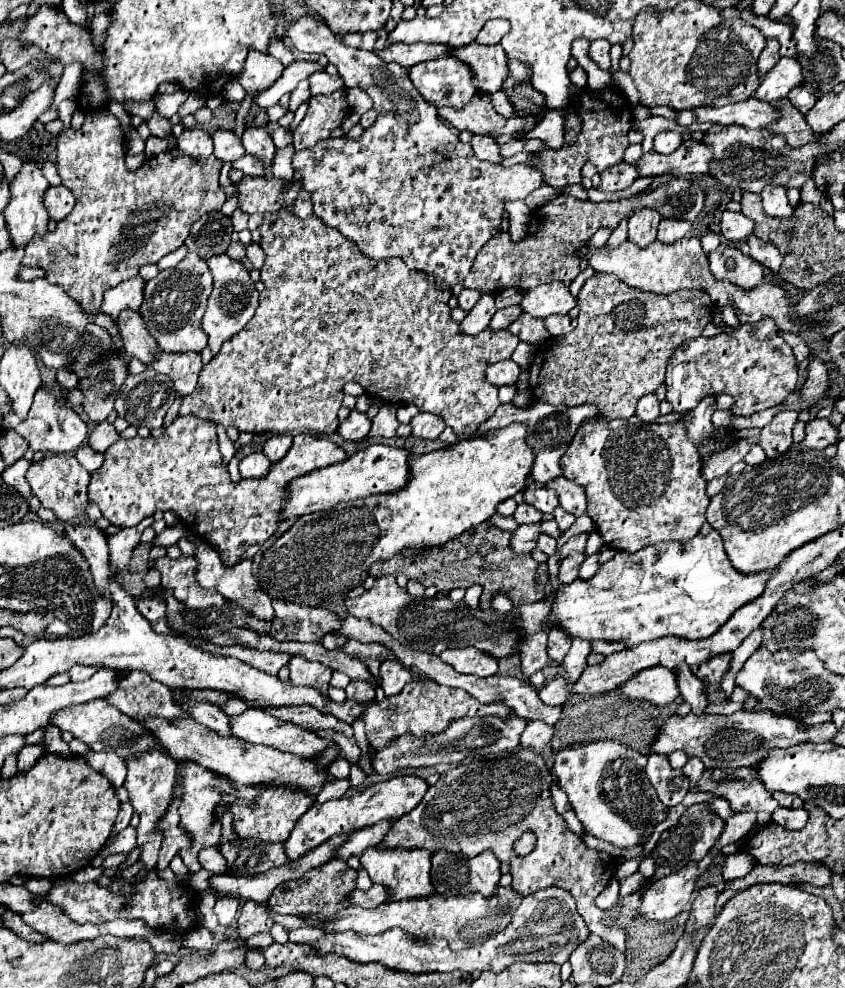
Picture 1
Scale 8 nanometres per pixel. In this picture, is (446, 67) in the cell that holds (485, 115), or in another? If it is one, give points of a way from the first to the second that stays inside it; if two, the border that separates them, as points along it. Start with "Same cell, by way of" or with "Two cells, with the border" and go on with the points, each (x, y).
Two cells, with the border (437, 108), (442, 108), (443, 106), (464, 106), (467, 102), (469, 102), (469, 98), (472, 98), (473, 94), (477, 93), (477, 91)

